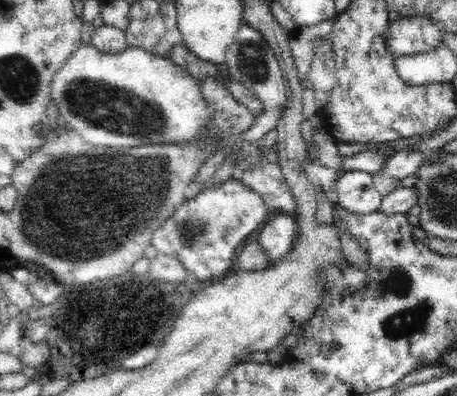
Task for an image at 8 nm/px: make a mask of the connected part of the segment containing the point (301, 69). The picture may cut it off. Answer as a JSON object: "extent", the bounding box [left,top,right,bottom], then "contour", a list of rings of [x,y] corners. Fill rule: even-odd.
{"extent":[290,19,333,81],"contour":[[[326,19],[312,26],[299,26],[290,34],[290,46],[294,56],[299,79],[303,81],[310,72],[313,62],[315,43],[328,37],[333,27],[333,19]]]}

